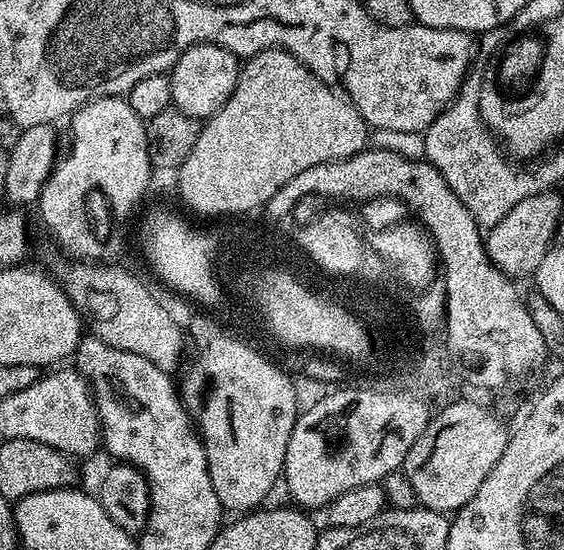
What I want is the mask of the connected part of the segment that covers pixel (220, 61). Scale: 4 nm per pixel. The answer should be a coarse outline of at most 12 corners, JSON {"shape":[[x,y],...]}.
{"shape":[[193,44],[168,73],[172,107],[198,122],[237,85],[239,58]]}

